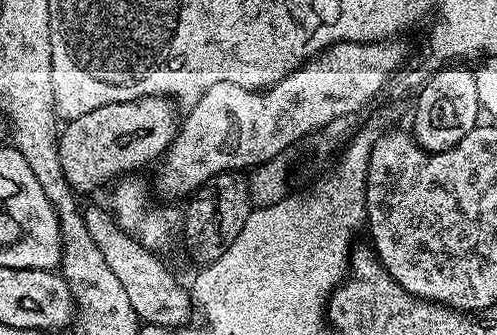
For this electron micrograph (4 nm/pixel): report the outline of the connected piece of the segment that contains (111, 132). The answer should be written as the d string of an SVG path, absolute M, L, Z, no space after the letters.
M151 95L129 103L98 105L98 109L90 109L90 113L82 113L82 117L67 120L59 132L60 144L58 145L58 157L62 157L64 162L66 181L70 181L70 185L77 193L84 193L84 191L92 191L95 187L102 186L103 183L111 184L121 177L131 176L139 172L136 171L139 167L159 160L174 141L178 130L176 107L177 104L173 100L163 95Z

